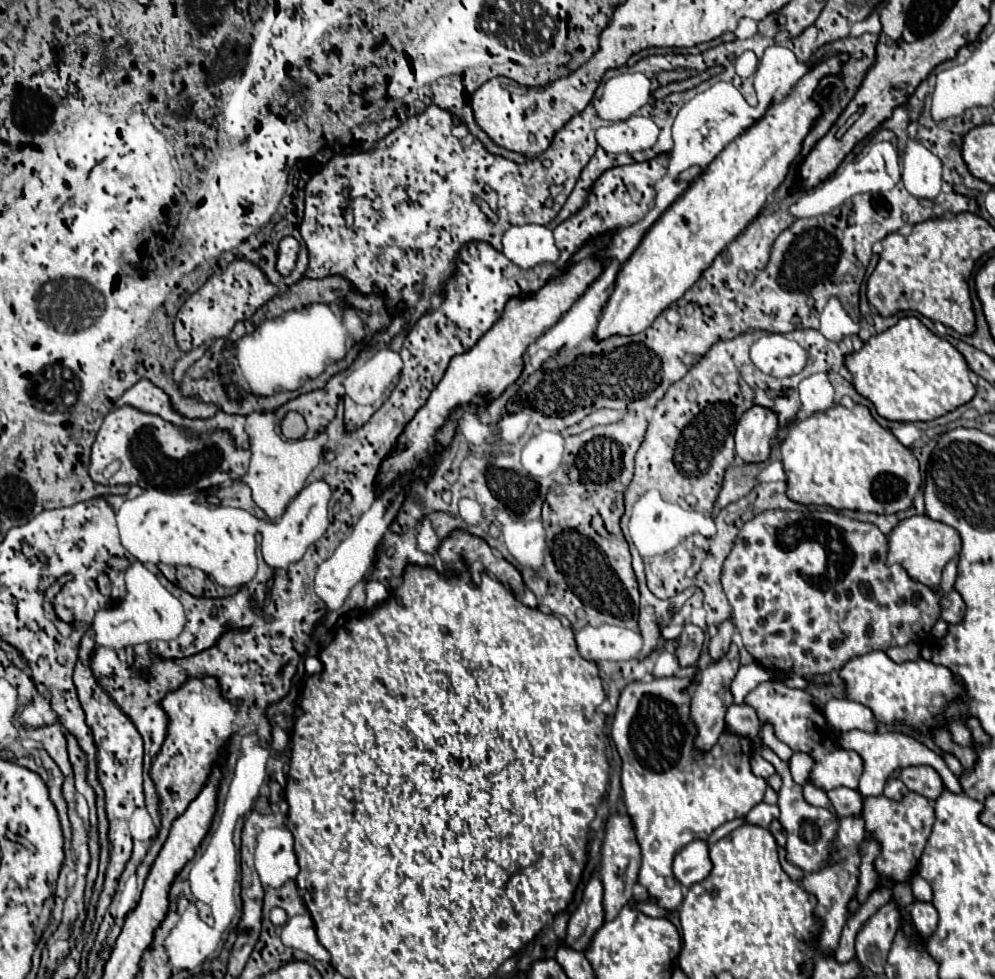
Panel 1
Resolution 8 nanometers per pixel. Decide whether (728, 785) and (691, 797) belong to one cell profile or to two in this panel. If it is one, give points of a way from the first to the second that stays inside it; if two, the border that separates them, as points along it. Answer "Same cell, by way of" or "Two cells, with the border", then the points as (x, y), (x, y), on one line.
Same cell, by way of (727, 788)

